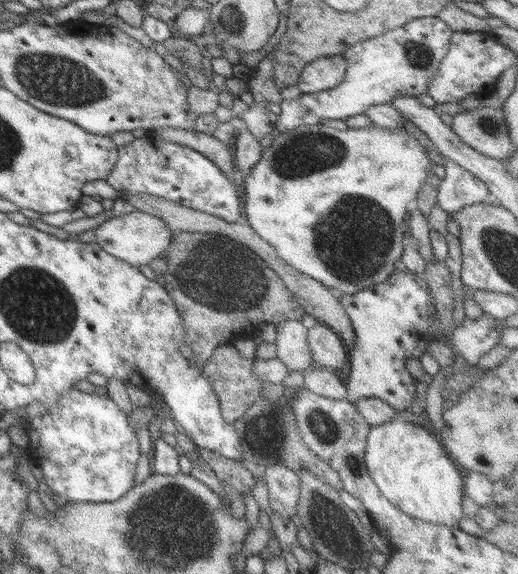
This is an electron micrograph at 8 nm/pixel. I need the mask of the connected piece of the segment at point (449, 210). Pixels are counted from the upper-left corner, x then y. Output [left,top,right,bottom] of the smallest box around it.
[436,157,494,218]

